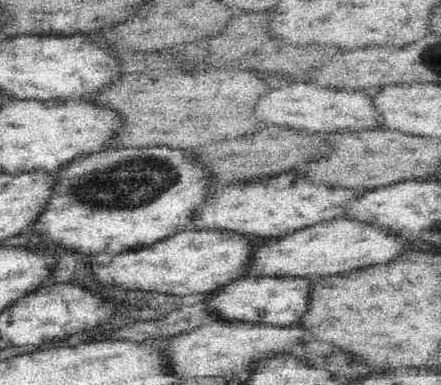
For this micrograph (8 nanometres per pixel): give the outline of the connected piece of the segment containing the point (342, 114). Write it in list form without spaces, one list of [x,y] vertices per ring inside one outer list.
[[[289,85],[279,91],[271,91],[259,103],[259,117],[289,127],[303,127],[311,131],[363,131],[377,129],[383,125],[381,111],[377,109],[373,96],[357,89],[335,89],[335,87],[313,87],[313,85]]]

